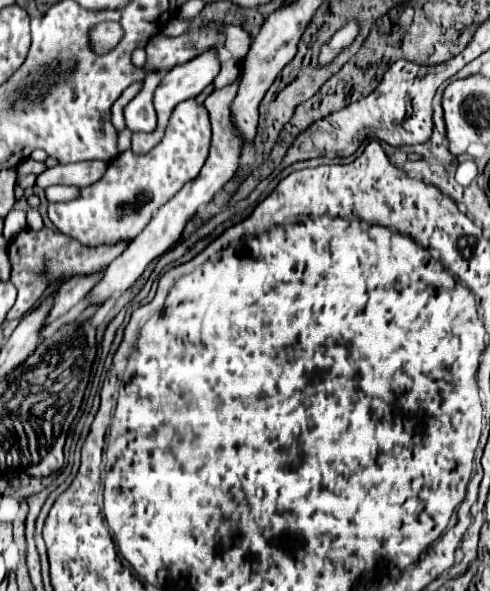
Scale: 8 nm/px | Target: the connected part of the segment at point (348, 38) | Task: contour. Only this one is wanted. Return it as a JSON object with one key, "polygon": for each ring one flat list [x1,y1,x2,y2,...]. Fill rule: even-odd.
{"polygon":[[347,22,341,30,337,30,335,36,327,44,323,44,321,54,319,54,319,66,327,64,329,60,333,60,333,56,337,56,343,48,347,48,357,36,357,30,359,30,357,22]]}

